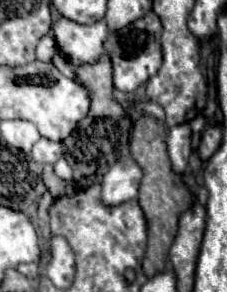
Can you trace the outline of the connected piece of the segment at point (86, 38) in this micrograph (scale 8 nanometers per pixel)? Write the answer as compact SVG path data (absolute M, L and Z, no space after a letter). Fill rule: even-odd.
M59 18L53 24L53 34L61 54L77 68L81 64L95 64L101 58L109 30L103 20L83 26L67 18Z

